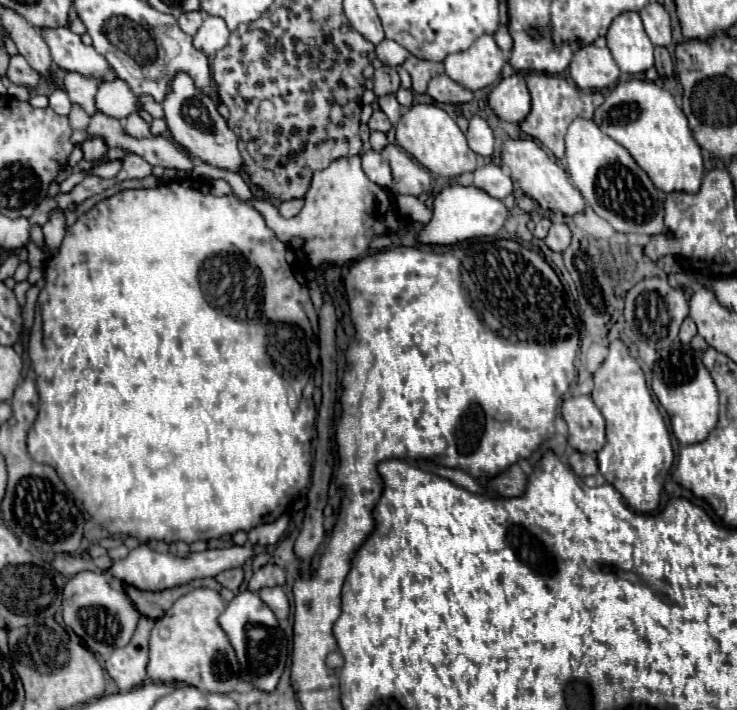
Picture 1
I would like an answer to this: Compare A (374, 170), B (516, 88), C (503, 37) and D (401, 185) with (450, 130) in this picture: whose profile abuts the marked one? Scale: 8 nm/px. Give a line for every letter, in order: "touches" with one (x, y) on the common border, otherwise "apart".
A: apart
B: apart
C: apart
D: touches (414, 158)

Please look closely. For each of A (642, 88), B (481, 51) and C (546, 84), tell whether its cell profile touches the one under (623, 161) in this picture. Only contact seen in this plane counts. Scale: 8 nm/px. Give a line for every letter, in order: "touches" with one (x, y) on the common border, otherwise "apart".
A: touches (630, 154)
B: apart
C: touches (566, 131)

